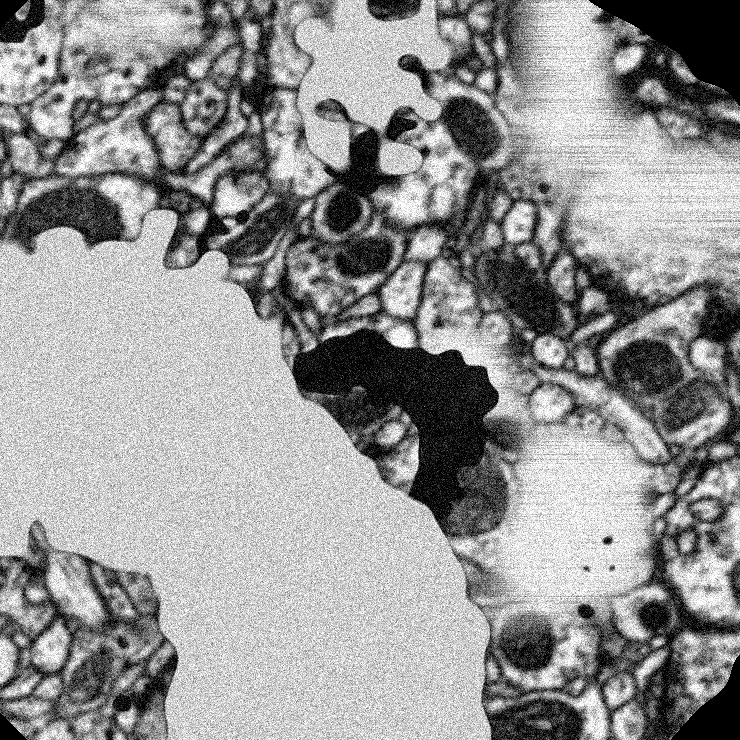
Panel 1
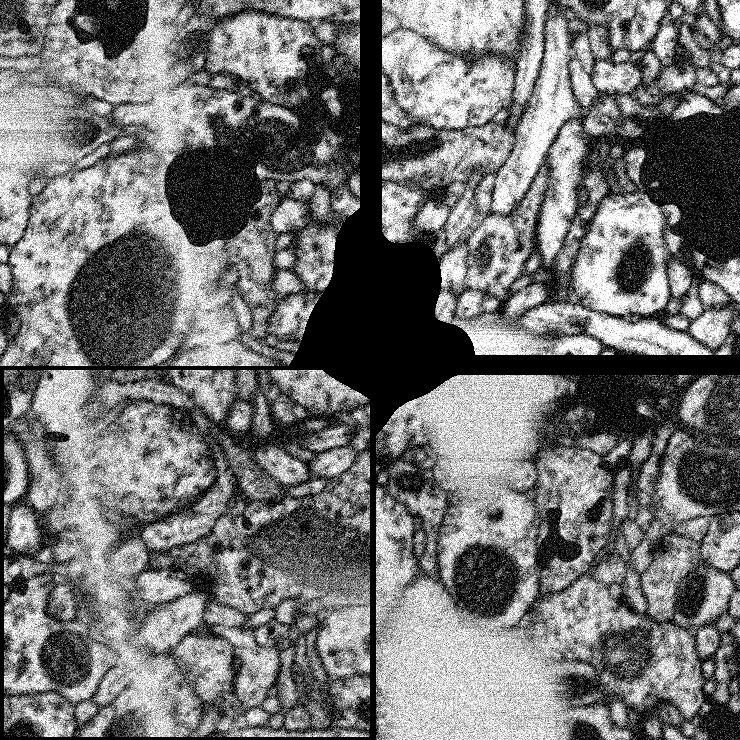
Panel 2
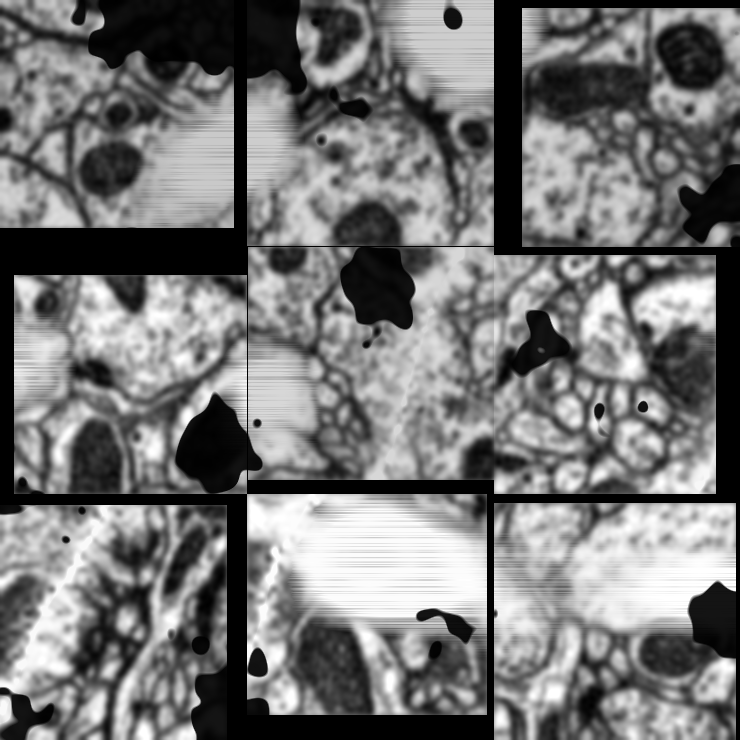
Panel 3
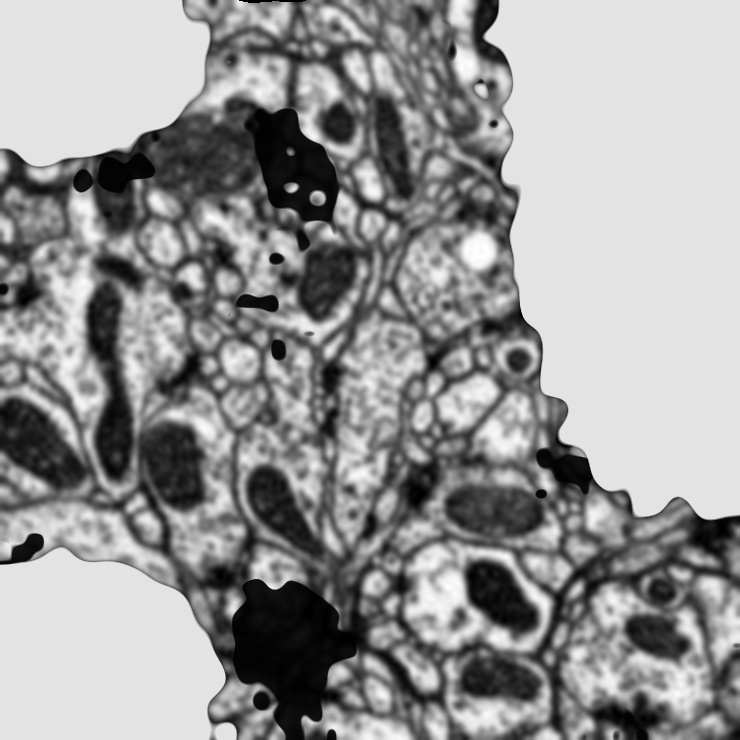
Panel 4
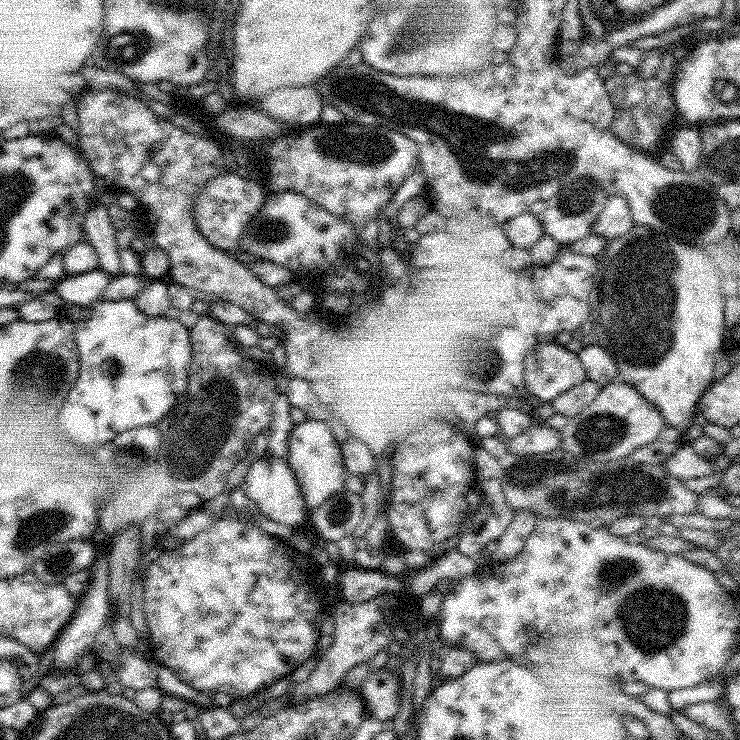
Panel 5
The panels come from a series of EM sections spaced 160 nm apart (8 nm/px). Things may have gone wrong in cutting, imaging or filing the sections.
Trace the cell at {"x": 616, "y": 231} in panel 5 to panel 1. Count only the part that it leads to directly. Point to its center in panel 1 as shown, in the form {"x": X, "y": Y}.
{"x": 551, "y": 352}

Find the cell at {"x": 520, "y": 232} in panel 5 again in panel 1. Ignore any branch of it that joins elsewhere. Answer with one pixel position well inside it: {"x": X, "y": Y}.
{"x": 501, "y": 422}

